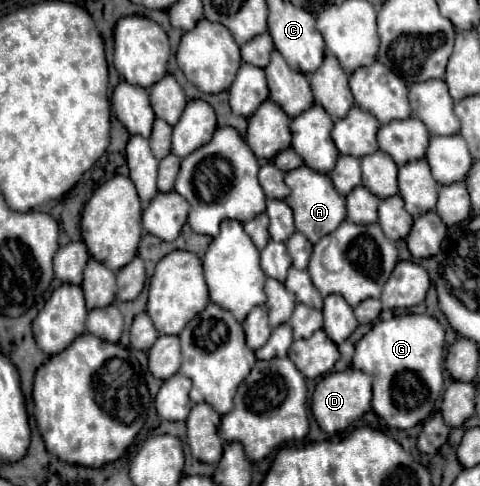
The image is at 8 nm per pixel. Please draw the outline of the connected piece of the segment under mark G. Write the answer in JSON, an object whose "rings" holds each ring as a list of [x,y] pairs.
{"rings":[[[401,315],[379,321],[357,343],[353,367],[373,377],[373,411],[397,429],[415,427],[431,415],[443,391],[443,347],[445,331],[431,315]]]}

